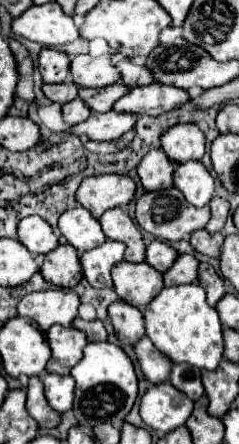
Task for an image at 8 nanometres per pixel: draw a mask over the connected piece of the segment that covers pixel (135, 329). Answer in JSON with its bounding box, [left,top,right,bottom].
[108,300,144,344]

